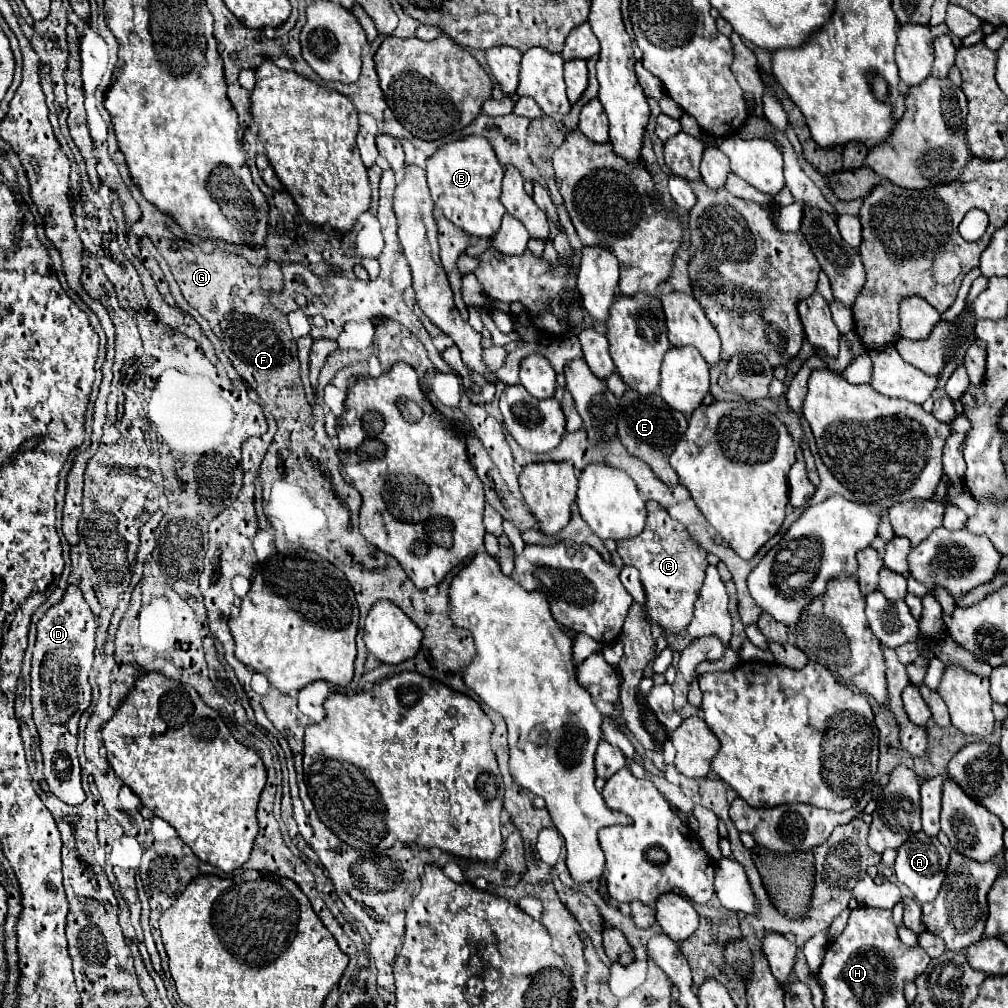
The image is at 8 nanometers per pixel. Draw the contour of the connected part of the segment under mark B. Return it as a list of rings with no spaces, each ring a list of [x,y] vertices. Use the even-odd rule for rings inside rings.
[[[468,135],[442,145],[432,157],[428,157],[426,173],[436,209],[456,227],[474,237],[490,237],[500,229],[500,221],[506,213],[504,205],[500,203],[504,165],[496,159],[494,147],[488,139]]]

